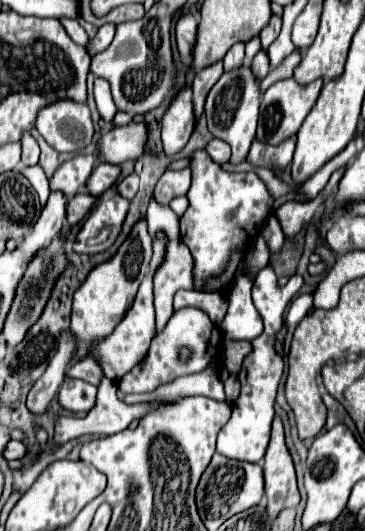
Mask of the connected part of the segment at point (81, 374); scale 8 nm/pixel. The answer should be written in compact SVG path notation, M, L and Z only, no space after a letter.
M83 358L79 362L75 362L66 373L67 376L72 378L78 378L79 380L85 380L93 386L99 384L99 380L103 378L103 370L99 368L97 360L91 360L91 358Z

